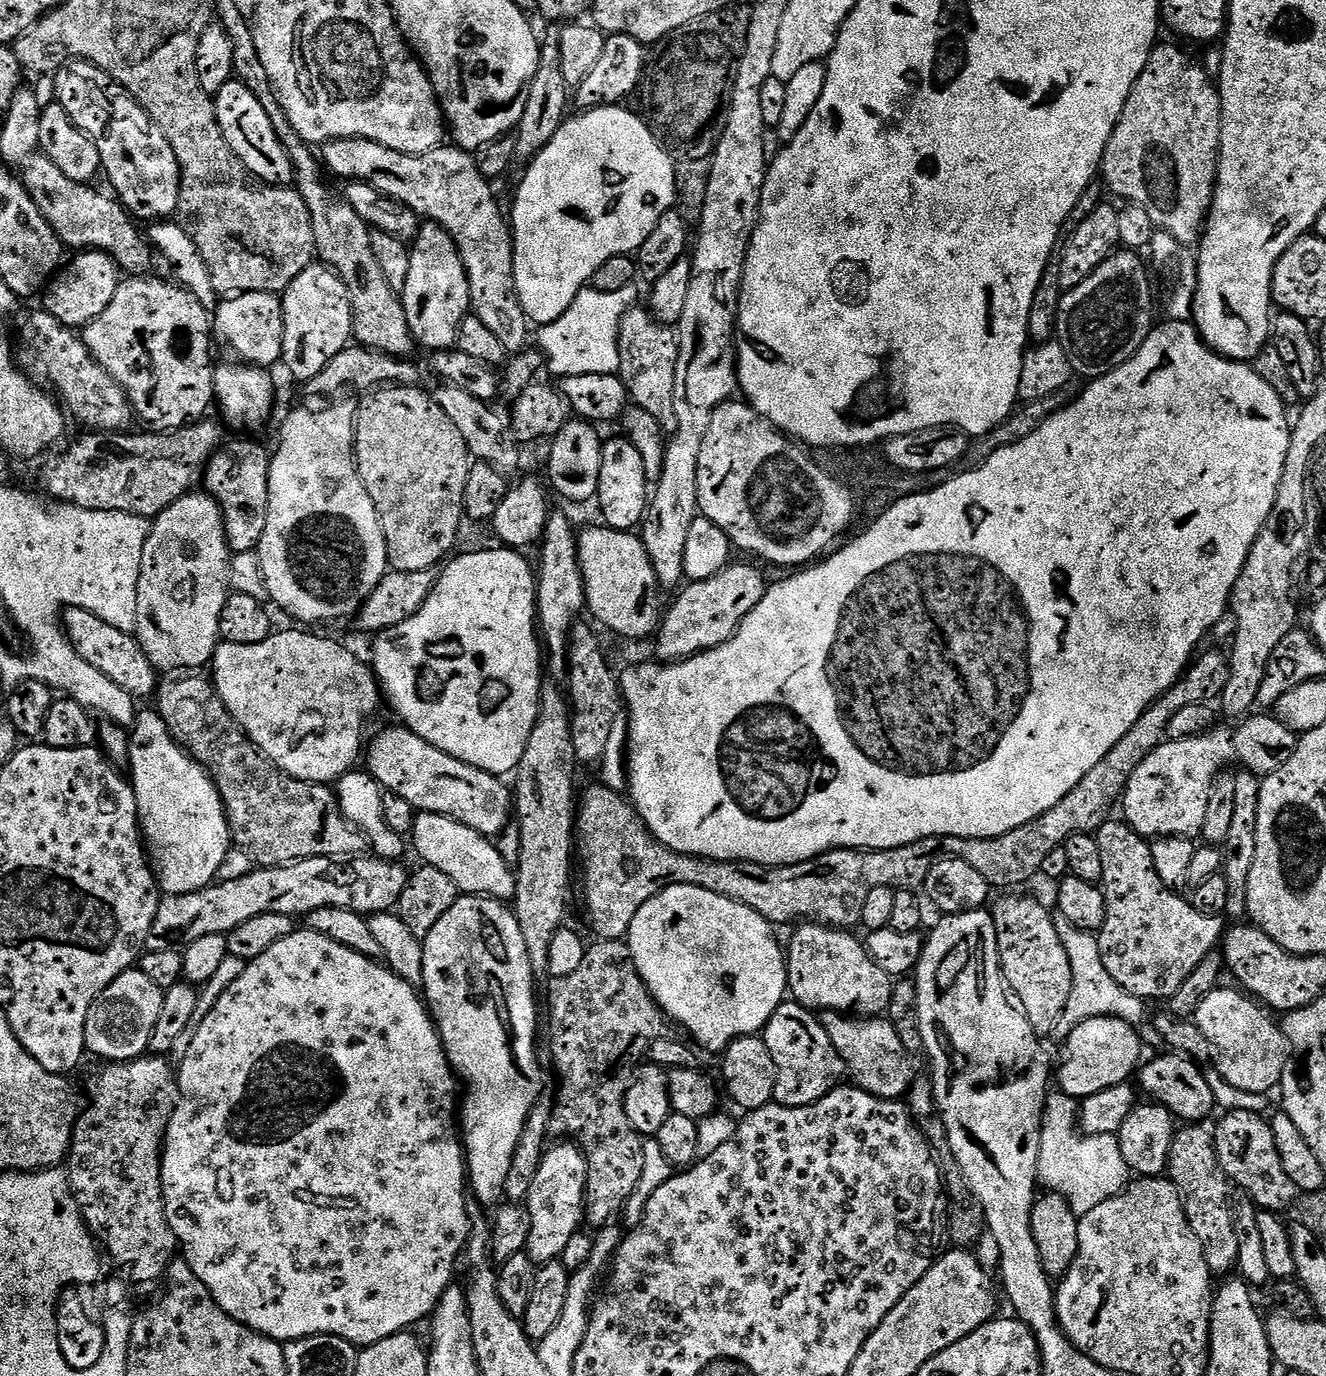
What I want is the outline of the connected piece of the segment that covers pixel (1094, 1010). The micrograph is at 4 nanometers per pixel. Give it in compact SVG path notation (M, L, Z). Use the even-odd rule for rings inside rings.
M1058 911L1052 912L1052 921L1054 922L1054 930L1058 930L1058 938L1062 938L1062 947L1066 949L1066 958L1070 958L1070 974L1072 975L1070 1002L1066 1002L1066 1010L1062 1014L1062 1018L1056 1027L1055 1035L1057 1037L1067 1038L1074 1030L1074 1026L1078 1026L1082 1022L1086 1022L1095 1016L1128 1014L1124 1012L1132 1012L1136 1007L1141 1007L1142 1002L1139 998L1126 990L1122 990L1122 986L1118 986L1118 982L1114 982L1114 978L1110 978L1110 973L1106 971L1106 966L1102 966L1102 954L1098 950L1097 933L1078 930L1078 926L1074 926L1074 922L1066 919L1066 914Z

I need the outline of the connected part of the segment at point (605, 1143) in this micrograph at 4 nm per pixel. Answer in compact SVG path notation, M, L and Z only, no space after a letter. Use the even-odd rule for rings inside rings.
M597 939L596 944L589 943L584 950L582 958L582 966L578 966L578 970L574 970L574 974L566 974L565 976L553 976L547 982L548 984L548 1048L552 1051L552 1060L556 1063L556 1072L560 1075L560 1089L554 1095L554 1103L552 1105L552 1117L550 1118L549 1133L556 1138L567 1138L569 1141L575 1142L580 1151L583 1152L586 1162L588 1163L588 1190L586 1193L586 1220L593 1229L599 1230L605 1226L611 1225L612 1220L621 1215L624 1210L624 1203L630 1198L630 1194L634 1194L634 1190L638 1186L638 1178L642 1178L642 1166L644 1165L644 1140L639 1132L634 1130L634 1126L630 1126L630 1118L626 1118L626 1110L624 1109L624 1094L618 1087L616 1089L616 1071L620 1068L620 1063L627 1058L631 1052L647 1049L649 1044L653 1044L658 1038L673 1038L674 1025L671 1020L667 1019L663 1010L656 1005L655 998L650 994L648 987L642 982L642 978L638 974L638 970L632 961L632 955L624 940L602 940Z

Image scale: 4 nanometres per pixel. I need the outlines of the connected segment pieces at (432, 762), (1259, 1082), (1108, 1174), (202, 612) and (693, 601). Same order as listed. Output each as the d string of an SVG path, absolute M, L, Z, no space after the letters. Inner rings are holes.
M395 726L396 728L388 728L384 732L384 736L371 737L370 743L366 748L366 771L368 775L376 779L381 789L398 794L398 798L406 798L406 802L410 802L410 806L416 809L417 813L429 812L430 814L442 814L446 818L454 818L454 822L462 822L462 826L470 826L470 830L474 830L478 834L489 838L495 838L500 835L500 831L507 826L514 816L514 792L511 787L504 785L505 781L501 777L490 774L486 770L478 770L478 766L470 766L466 762L462 762L458 758L454 758L450 754L446 754L442 750L438 750L438 746L434 746L430 742L426 742L426 738L418 738L418 734L414 734L410 729L403 726Z
M1221 986L1202 998L1202 1006L1198 1006L1194 1019L1210 1042L1214 1068L1222 1078L1252 1094L1271 1093L1272 1088L1281 1087L1284 1073L1290 1068L1288 1039L1284 1037L1283 1027L1277 1021L1275 1024L1267 1016L1269 1013L1251 995L1232 988Z
M1059 1090L1049 1091L1048 1101L1044 1103L1044 1126L1040 1130L1036 1175L1047 1191L1057 1192L1068 1199L1079 1217L1094 1210L1094 1206L1102 1206L1102 1202L1114 1198L1130 1183L1119 1139L1106 1134L1084 1135L1078 1127L1077 1101Z
M207 491L189 492L151 521L138 574L138 618L134 635L146 658L150 658L161 673L172 672L175 668L200 670L203 664L204 667L211 665L216 646L221 643L220 618L222 606L226 606L230 595L233 557L224 529L224 511Z
M729 563L727 568L714 574L714 578L694 580L679 589L680 597L669 608L667 605L654 636L656 652L660 655L657 657L661 661L675 662L697 656L736 635L746 614L758 606L766 591L763 574L755 568L755 563L752 564Z

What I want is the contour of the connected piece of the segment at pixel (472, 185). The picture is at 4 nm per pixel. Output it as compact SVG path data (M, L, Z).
M329 140L322 148L322 164L329 173L341 176L344 182L370 184L379 192L386 194L410 206L417 217L438 224L454 238L468 275L470 286L471 315L482 318L485 326L501 340L505 353L515 354L529 347L528 328L530 321L522 310L522 302L518 298L518 290L514 282L514 254L512 253L512 233L506 212L500 209L496 201L493 181L488 180L478 170L476 157L471 152L455 146L441 146L421 156L402 154L398 150L390 150L372 140Z

